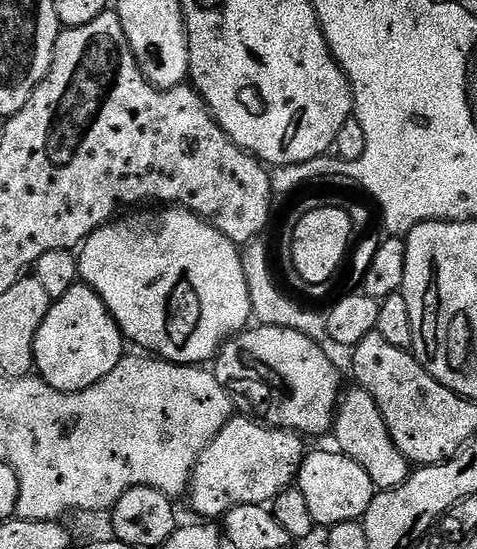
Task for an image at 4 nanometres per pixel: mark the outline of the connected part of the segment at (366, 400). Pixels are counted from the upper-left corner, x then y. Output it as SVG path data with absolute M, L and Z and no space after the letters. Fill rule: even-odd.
M351 385L345 388L344 394L339 398L334 417L332 436L336 442L337 450L347 455L368 477L372 477L378 491L391 491L404 485L410 476L412 464L410 460L396 449L396 441L392 441L392 433L388 433L388 425L372 397L363 387Z

